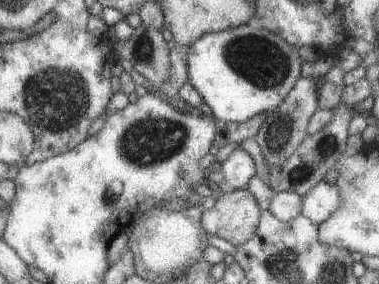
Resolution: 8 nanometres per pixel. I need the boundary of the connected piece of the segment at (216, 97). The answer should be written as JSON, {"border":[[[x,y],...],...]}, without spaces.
{"border":[[[253,22],[223,32],[207,32],[189,46],[187,74],[217,121],[243,122],[274,110],[286,100],[301,77],[298,49]]]}

